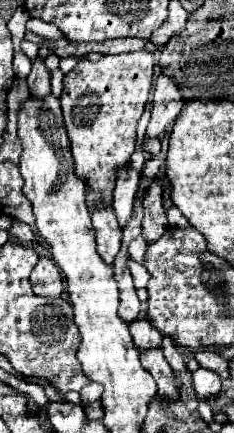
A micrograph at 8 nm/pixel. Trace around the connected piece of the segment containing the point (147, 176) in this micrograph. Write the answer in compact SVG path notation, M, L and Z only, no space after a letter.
M165 132L161 139L161 153L155 156L153 161L149 161L146 164L141 174L141 185L140 189L136 193L137 198L141 197L143 191L150 186L151 182L156 178L161 168L164 166L166 160L166 153L168 150L169 137L170 132Z

